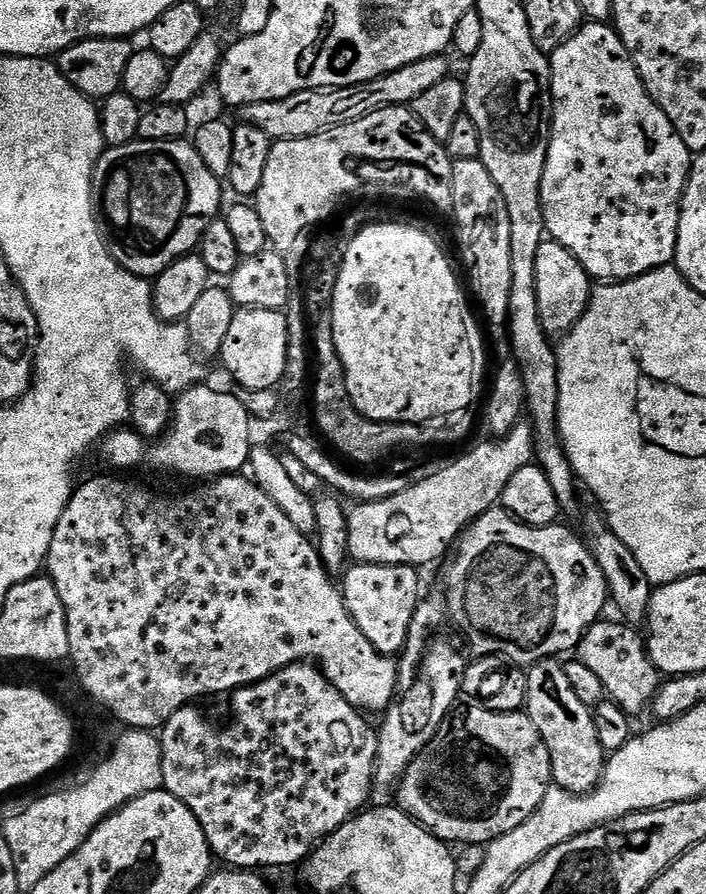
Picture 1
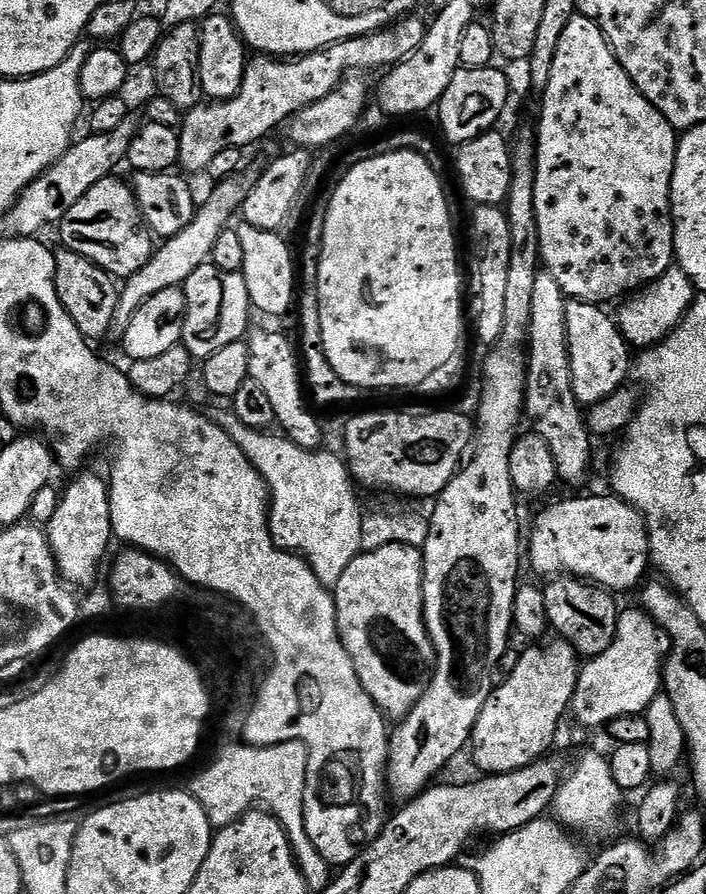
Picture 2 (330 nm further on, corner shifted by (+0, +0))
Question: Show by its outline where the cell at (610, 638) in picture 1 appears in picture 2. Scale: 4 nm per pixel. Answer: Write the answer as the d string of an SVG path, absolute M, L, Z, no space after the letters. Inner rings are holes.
M561 574L549 579L543 585L543 590L546 594L546 614L551 631L559 639L565 640L576 651L577 657L591 658L602 654L602 650L606 650L606 646L610 646L610 642L614 642L614 634L618 630L618 618L621 609L616 608L617 597L609 589L599 587L583 578Z

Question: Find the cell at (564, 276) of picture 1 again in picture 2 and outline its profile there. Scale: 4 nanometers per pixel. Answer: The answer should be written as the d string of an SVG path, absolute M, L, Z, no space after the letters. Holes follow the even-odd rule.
M569 299L566 306L566 330L570 342L570 370L574 374L574 394L582 406L591 406L610 398L614 390L625 387L627 376L630 376L630 345L620 333L619 323L607 316L605 309L599 304L591 304L585 300Z

